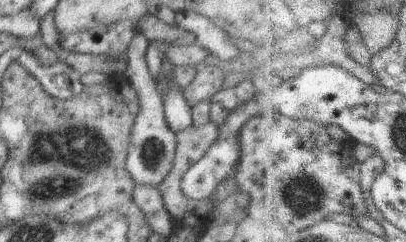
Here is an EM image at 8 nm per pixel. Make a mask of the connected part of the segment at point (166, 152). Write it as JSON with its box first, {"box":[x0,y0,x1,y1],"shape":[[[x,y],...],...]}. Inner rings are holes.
{"box":[124,25,176,187],"shape":[[[138,25],[136,27],[136,35],[126,53],[128,67],[124,74],[129,78],[131,87],[135,89],[137,96],[139,96],[141,109],[135,119],[135,125],[132,127],[125,168],[131,173],[131,178],[136,185],[144,184],[158,187],[172,169],[172,162],[176,153],[176,134],[171,131],[164,119],[162,95],[158,91],[156,81],[149,74],[146,60],[149,41],[141,33]]]}

